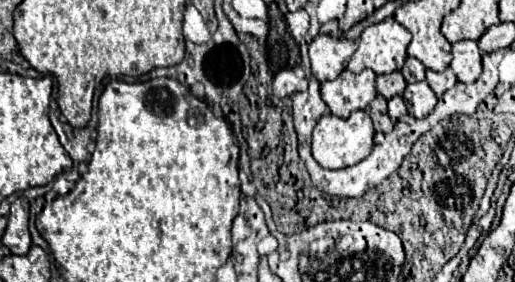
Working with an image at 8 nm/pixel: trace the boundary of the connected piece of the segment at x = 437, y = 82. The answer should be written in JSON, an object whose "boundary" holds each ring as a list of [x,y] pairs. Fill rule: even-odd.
{"boundary":[[[446,68],[440,74],[432,72],[432,70],[426,70],[426,82],[436,92],[436,96],[442,96],[446,90],[450,90],[458,82],[458,78],[456,78],[456,74],[450,68]]]}

